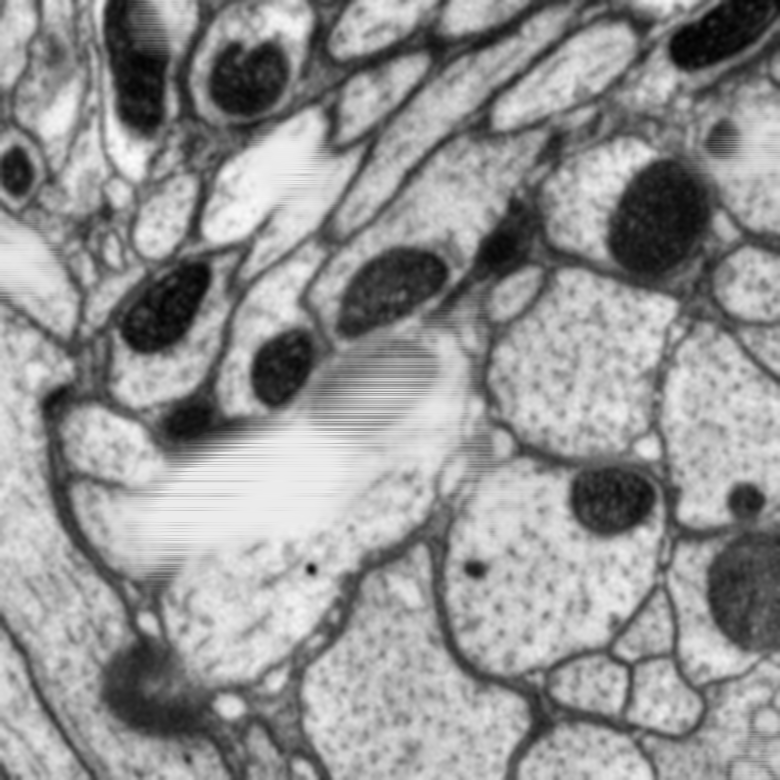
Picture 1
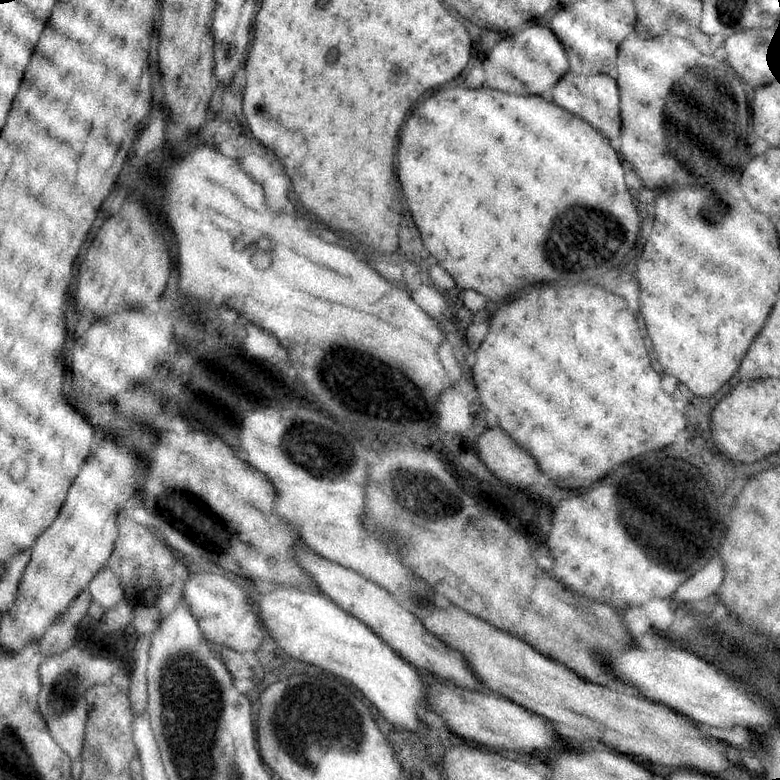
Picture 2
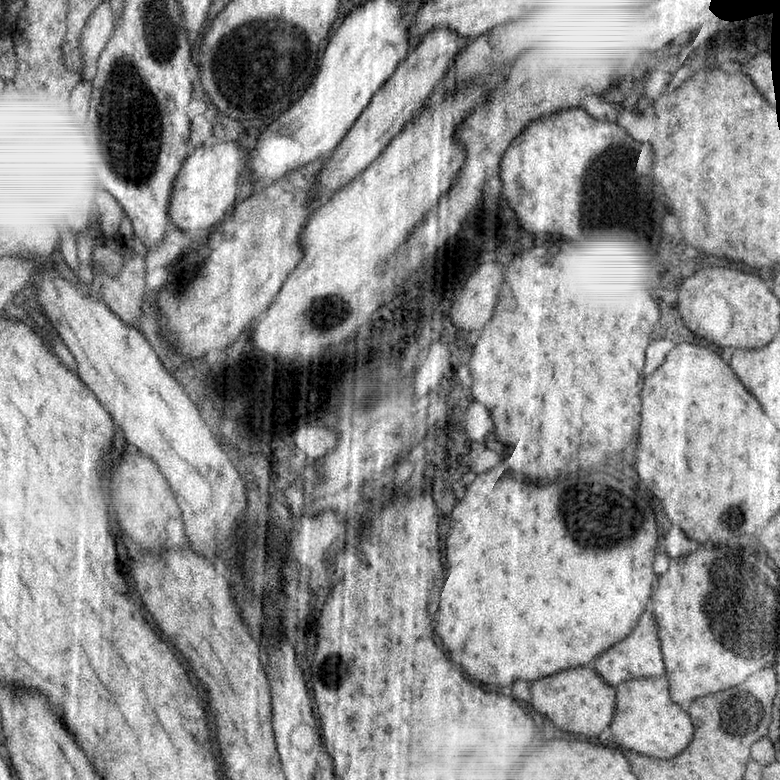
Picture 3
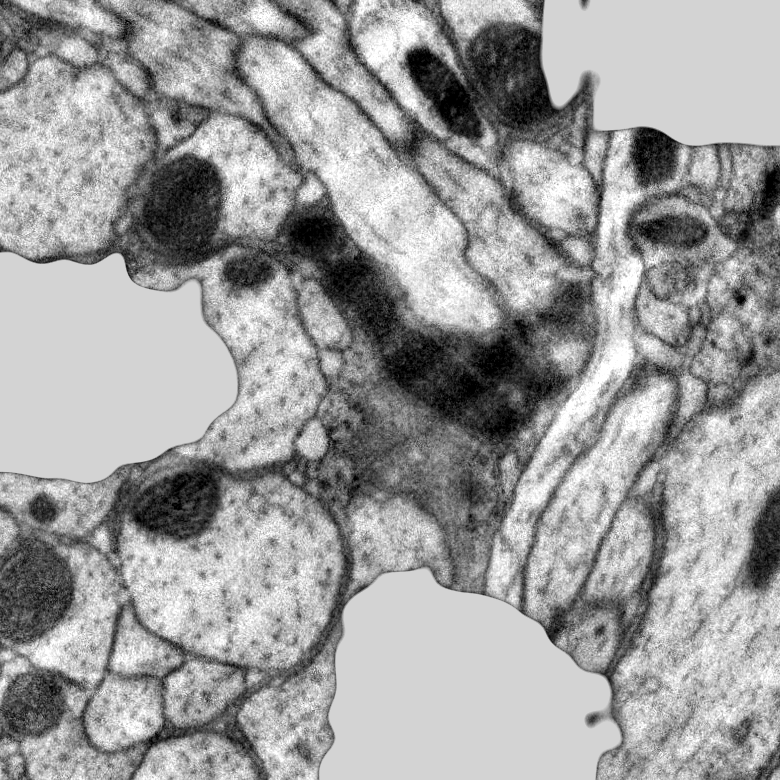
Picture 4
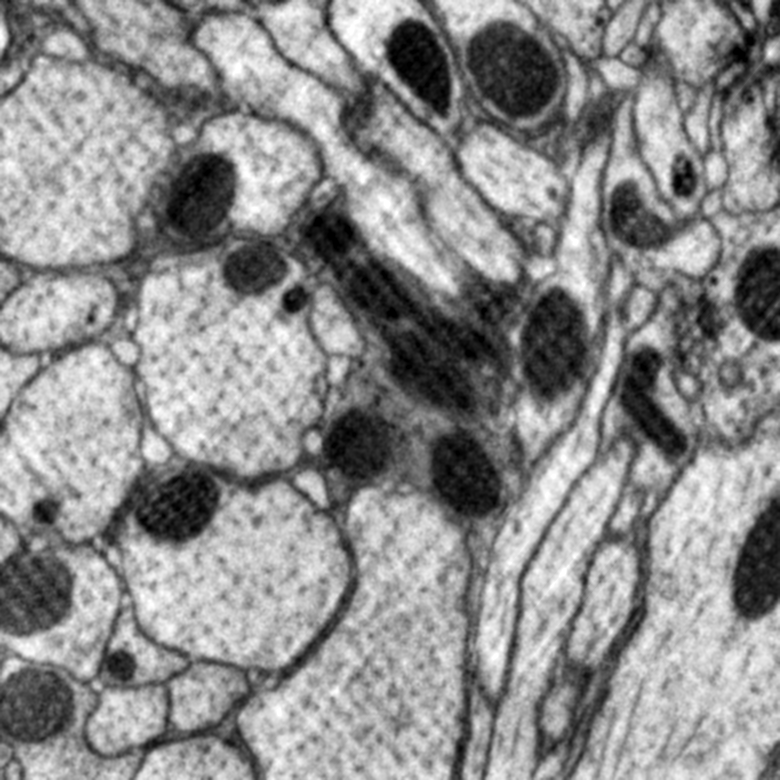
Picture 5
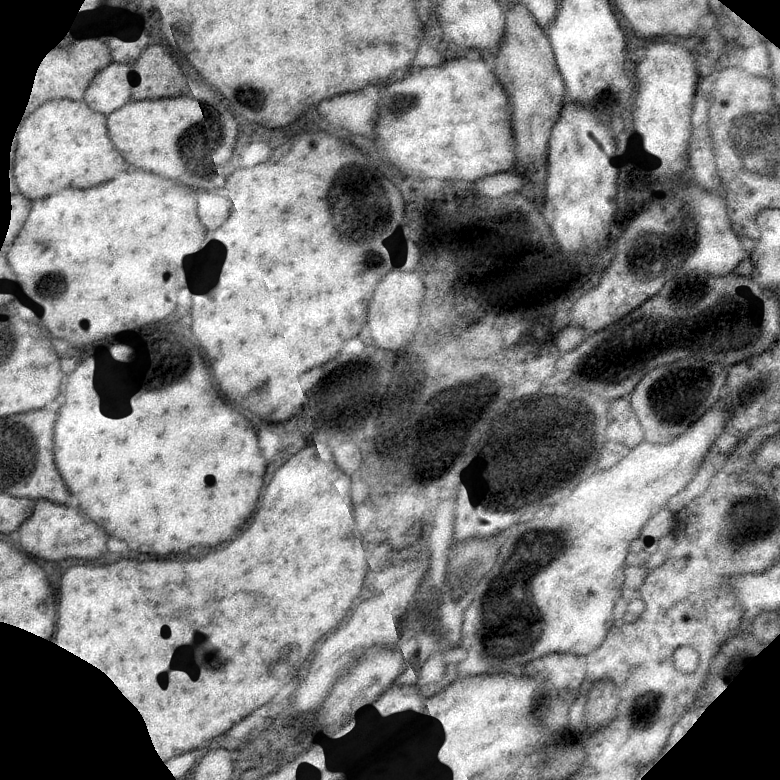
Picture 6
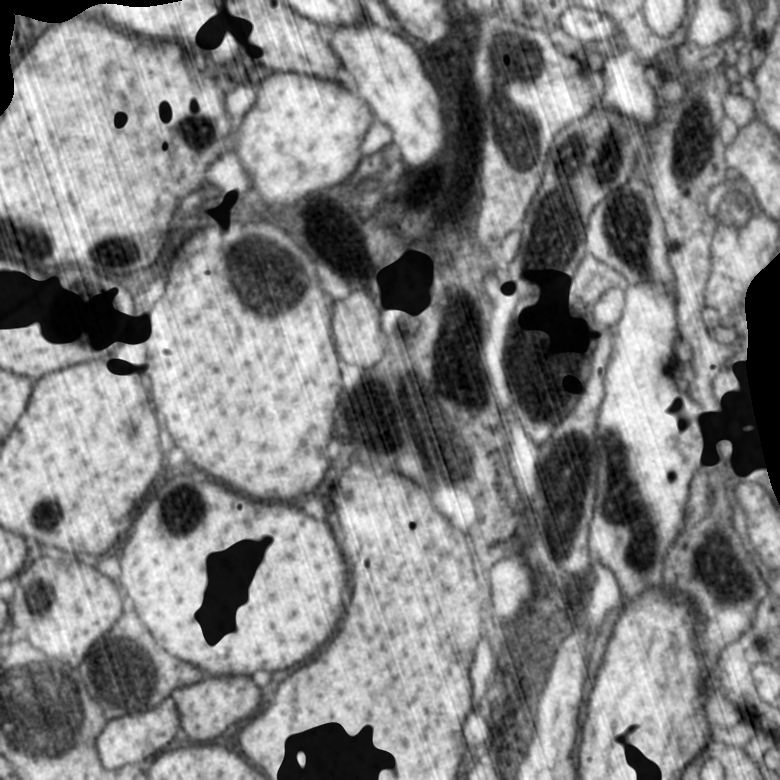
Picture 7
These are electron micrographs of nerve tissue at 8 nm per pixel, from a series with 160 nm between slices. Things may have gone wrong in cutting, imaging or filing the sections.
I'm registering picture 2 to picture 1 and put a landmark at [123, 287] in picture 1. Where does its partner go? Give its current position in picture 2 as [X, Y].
[149, 542]

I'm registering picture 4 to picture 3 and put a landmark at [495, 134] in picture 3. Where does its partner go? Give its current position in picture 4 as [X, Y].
[289, 146]

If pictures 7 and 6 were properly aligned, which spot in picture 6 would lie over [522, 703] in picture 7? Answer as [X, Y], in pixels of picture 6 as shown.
[303, 727]

